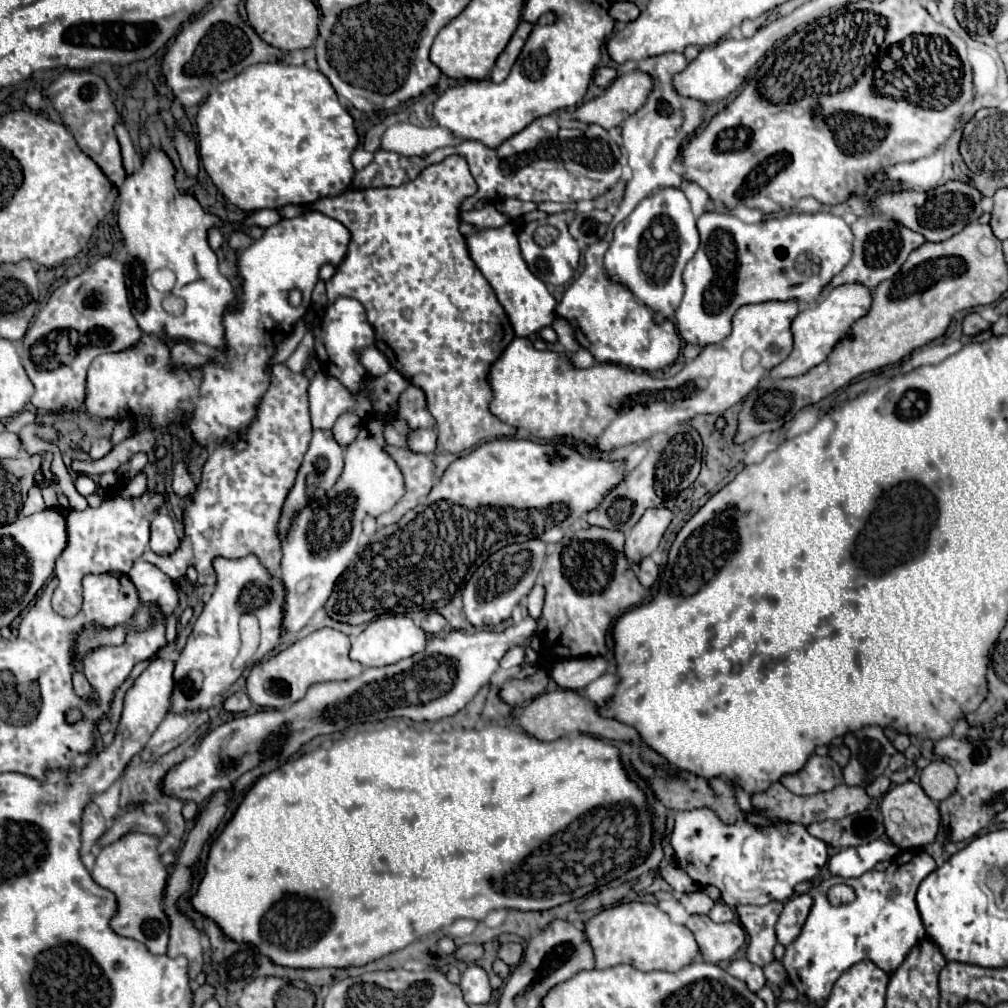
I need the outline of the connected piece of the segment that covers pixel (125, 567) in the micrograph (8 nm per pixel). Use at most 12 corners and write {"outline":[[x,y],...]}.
{"outline":[[160,494],[68,512],[52,606],[74,616],[86,574],[142,556]]}

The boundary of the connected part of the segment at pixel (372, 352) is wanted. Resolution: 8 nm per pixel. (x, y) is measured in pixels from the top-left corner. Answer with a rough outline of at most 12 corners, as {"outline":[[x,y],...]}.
{"outline":[[374,346],[362,350],[360,360],[368,374],[390,370],[384,354]]}

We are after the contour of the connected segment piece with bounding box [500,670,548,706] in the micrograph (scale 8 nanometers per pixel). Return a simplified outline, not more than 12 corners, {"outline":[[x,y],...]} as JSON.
{"outline":[[546,670],[502,684],[500,698],[512,706],[542,694]]}

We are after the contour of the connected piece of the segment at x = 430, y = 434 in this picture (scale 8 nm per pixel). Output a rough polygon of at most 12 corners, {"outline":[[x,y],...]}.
{"outline":[[410,430],[408,448],[432,454],[434,430]]}

